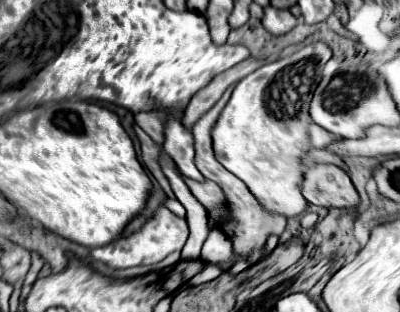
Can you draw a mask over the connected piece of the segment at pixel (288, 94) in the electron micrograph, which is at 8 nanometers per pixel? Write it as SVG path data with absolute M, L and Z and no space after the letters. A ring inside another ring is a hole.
M315 43L263 65L235 85L229 103L213 127L213 149L219 163L247 185L261 207L287 219L307 209L301 183L303 155L309 151L307 127L313 123L309 119L309 95L317 81L321 81L321 69L329 59L331 49Z

